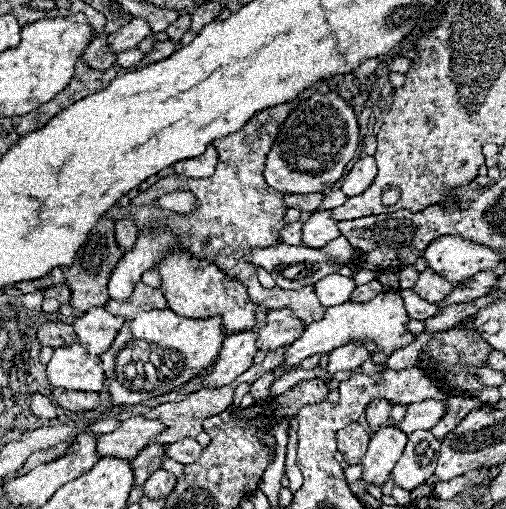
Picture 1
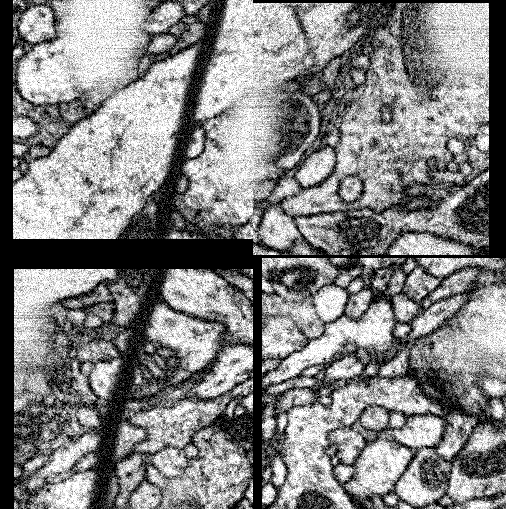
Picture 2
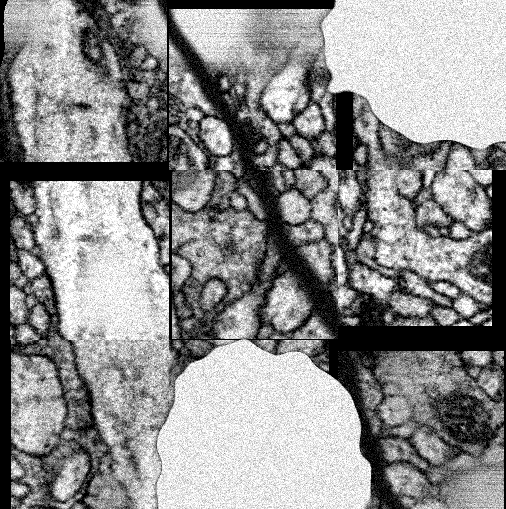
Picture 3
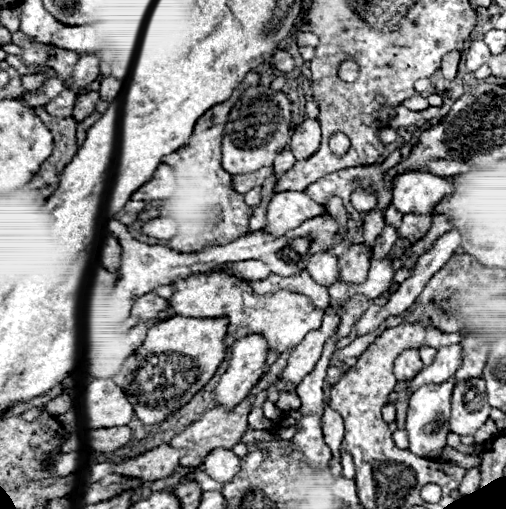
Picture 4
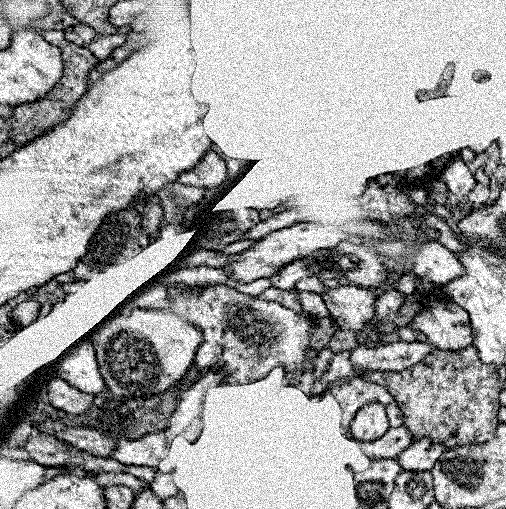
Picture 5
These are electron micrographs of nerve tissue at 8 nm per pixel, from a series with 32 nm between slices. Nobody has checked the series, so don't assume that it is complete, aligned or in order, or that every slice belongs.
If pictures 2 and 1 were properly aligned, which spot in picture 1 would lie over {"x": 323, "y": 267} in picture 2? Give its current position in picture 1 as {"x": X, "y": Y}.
{"x": 330, "y": 260}

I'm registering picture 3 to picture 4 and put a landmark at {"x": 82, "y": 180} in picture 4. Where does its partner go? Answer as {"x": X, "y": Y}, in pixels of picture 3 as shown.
{"x": 98, "y": 359}

